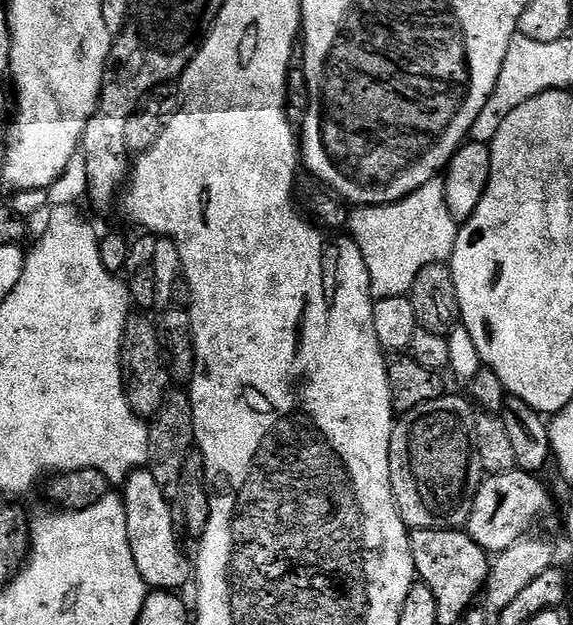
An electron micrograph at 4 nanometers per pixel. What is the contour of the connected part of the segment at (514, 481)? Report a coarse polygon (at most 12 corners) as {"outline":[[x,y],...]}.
{"outline":[[488,475],[465,531],[488,554],[551,508],[538,475]]}

